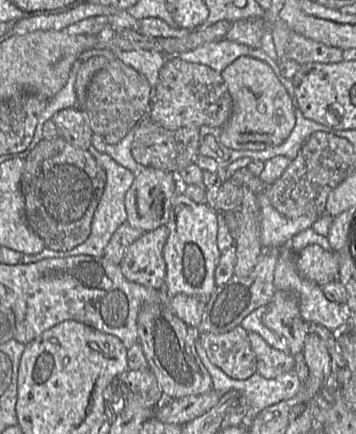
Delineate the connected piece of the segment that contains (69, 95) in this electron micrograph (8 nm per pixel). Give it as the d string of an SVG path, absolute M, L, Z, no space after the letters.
M76 65L72 69L66 85L52 98L48 100L45 110L42 112L36 127L33 140L28 149L32 150L39 142L42 134L43 124L51 120L53 115L63 109L77 107L78 98L75 92Z

